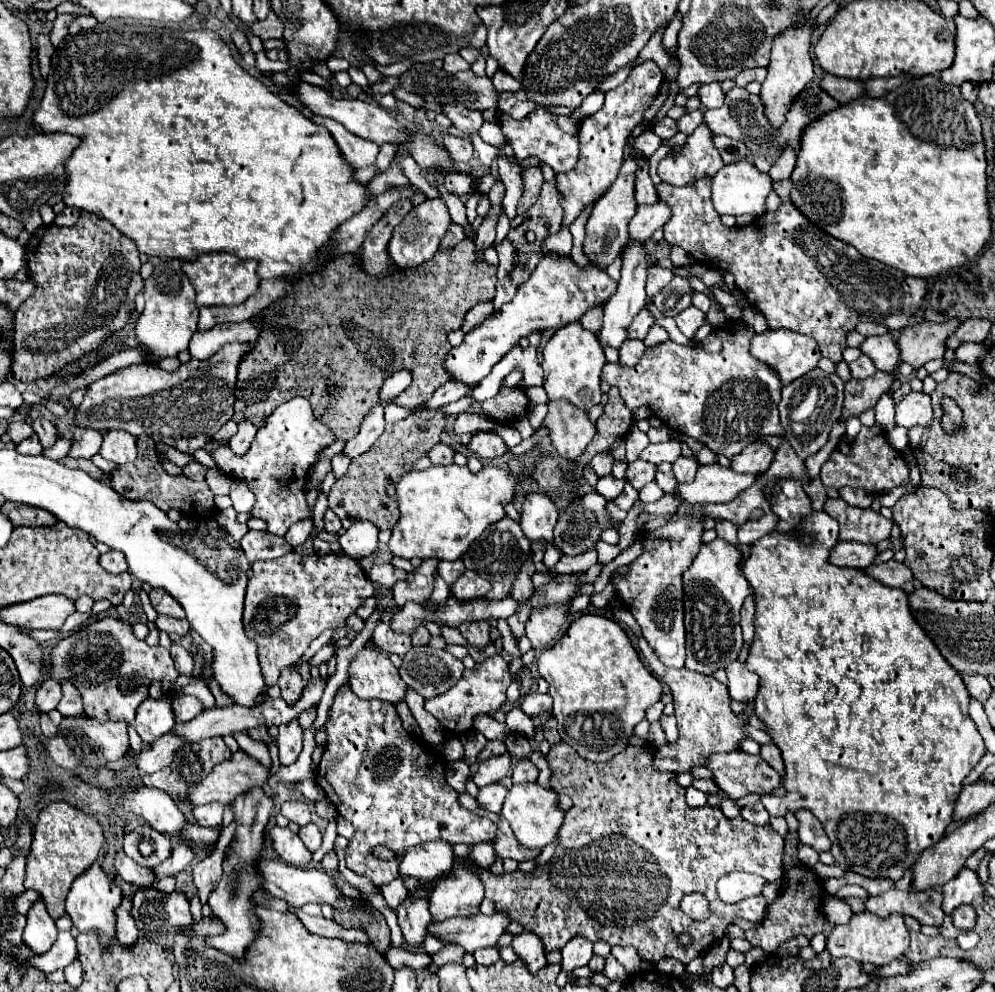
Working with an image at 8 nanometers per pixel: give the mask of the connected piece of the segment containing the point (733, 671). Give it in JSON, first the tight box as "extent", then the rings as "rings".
{"extent":[726,662,758,702],"rings":[[[732,662],[726,668],[728,674],[728,690],[732,700],[738,702],[752,702],[758,694],[758,674],[746,670],[746,666],[742,662]]]}

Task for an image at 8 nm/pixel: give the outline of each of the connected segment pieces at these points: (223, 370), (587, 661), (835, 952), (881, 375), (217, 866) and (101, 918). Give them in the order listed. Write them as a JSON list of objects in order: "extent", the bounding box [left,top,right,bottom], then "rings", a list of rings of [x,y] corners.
[{"extent":[74,342,252,454],"rings":[[[230,342],[230,346],[222,346],[214,356],[206,362],[190,358],[186,364],[180,364],[174,372],[166,372],[158,366],[142,366],[134,364],[122,368],[106,378],[92,382],[84,394],[84,400],[76,412],[74,422],[78,426],[92,426],[100,432],[106,430],[126,430],[134,436],[148,434],[154,440],[164,440],[166,444],[174,446],[180,452],[192,454],[210,440],[208,434],[216,434],[222,424],[226,424],[234,414],[234,390],[236,390],[236,376],[238,376],[238,362],[252,350],[250,342]]]},{"extent":[536,614,662,762],"rings":[[[584,614],[574,620],[550,650],[538,654],[536,664],[550,686],[560,738],[590,762],[608,762],[626,750],[634,726],[662,696],[660,682],[644,668],[626,632],[604,616]]]},{"extent":[826,912,910,966],"rings":[[[864,912],[864,914],[854,914],[848,924],[836,926],[826,940],[826,950],[830,952],[832,958],[848,956],[848,958],[854,958],[856,962],[870,962],[874,966],[884,966],[900,958],[906,952],[908,944],[910,944],[910,934],[900,914],[878,918],[876,914]]]},{"extent":[840,372,894,422],"rings":[[[876,372],[874,376],[866,378],[866,380],[848,380],[846,390],[844,390],[846,400],[844,400],[840,422],[846,422],[848,418],[860,416],[862,412],[874,408],[874,404],[878,402],[882,392],[888,390],[892,380],[894,380],[894,376],[890,376],[886,372]]]},{"extent":[194,822,236,904],"rings":[[[232,822],[220,832],[220,838],[212,850],[212,854],[204,860],[200,860],[198,864],[194,864],[194,882],[198,888],[198,896],[202,904],[206,904],[210,892],[214,890],[214,884],[220,880],[222,876],[222,860],[226,854],[226,846],[230,844],[236,829],[236,822]]]},{"extent":[66,862,122,946],"rings":[[[94,862],[84,874],[80,874],[72,882],[72,888],[70,888],[68,898],[66,898],[66,912],[70,914],[74,926],[80,932],[96,930],[100,934],[100,942],[104,946],[108,946],[112,942],[112,938],[116,936],[116,916],[114,916],[114,910],[120,904],[120,900],[122,900],[122,890],[104,872],[102,864],[100,862]]]}]

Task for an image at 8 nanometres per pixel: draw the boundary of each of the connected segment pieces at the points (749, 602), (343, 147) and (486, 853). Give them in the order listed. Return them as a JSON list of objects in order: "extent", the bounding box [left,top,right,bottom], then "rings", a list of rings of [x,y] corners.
[{"extent":[740,594,756,644],"rings":[[[750,594],[742,606],[742,622],[740,622],[746,644],[754,640],[754,612],[756,612],[756,602],[754,602],[754,594]]]},{"extent":[308,114,380,170],"rings":[[[310,114],[308,118],[314,124],[324,126],[332,134],[334,142],[338,144],[338,150],[340,150],[342,158],[346,162],[350,162],[350,168],[358,170],[358,168],[366,168],[366,166],[374,164],[380,146],[376,146],[374,142],[366,142],[362,138],[356,138],[354,134],[350,134],[348,130],[344,130],[342,124],[334,122],[330,118],[322,118],[322,116],[316,116],[316,114]]]},{"extent":[430,842,498,922],"rings":[[[484,842],[484,844],[476,844],[470,846],[470,852],[462,858],[454,860],[454,866],[450,868],[450,872],[442,874],[434,886],[432,886],[432,894],[430,894],[430,912],[434,916],[434,922],[442,922],[446,918],[454,918],[454,916],[472,916],[478,914],[480,902],[484,900],[484,886],[478,878],[480,870],[490,870],[490,866],[498,860],[498,852],[494,848],[494,842]]]}]

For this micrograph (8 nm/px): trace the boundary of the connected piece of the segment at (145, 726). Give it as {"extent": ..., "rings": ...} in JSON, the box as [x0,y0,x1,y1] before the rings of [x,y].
{"extent":[132,694,174,744],"rings":[[[164,694],[162,698],[146,698],[136,712],[136,718],[132,726],[140,734],[142,742],[152,744],[156,742],[162,734],[172,730],[174,726],[174,710],[172,710],[172,696]]]}

